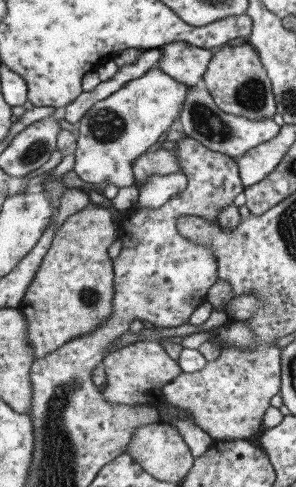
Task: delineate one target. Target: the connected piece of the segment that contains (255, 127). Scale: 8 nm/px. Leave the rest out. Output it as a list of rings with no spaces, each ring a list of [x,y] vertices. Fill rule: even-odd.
[[[190,87],[182,106],[183,110],[179,112],[178,118],[182,124],[182,132],[208,150],[229,157],[242,156],[246,151],[274,138],[279,131],[278,124],[274,123],[272,118],[248,120],[244,116],[234,116],[222,112],[215,105],[207,90],[194,90]]]

